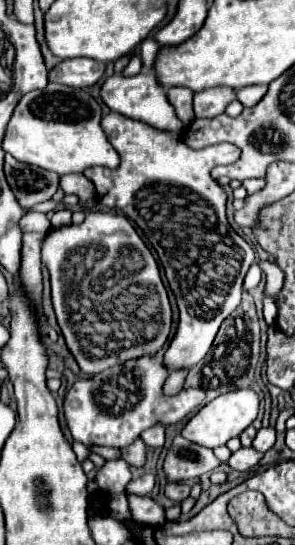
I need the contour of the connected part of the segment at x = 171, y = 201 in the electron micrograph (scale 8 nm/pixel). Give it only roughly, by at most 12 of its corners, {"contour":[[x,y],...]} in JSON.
{"contour":[[109,112],[121,164],[83,174],[135,222],[179,306],[167,370],[191,370],[241,304],[255,252],[225,218],[211,168]]}

